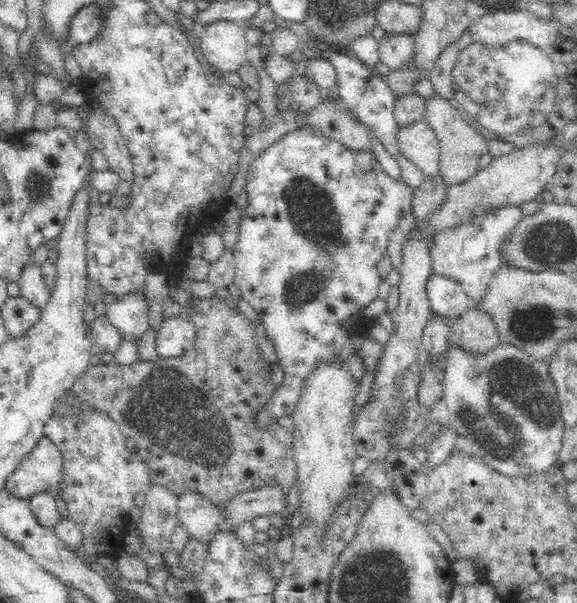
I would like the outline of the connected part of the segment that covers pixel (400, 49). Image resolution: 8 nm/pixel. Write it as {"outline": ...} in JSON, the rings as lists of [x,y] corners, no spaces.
{"outline":[[[416,34],[388,35],[380,41],[380,57],[391,71],[409,71],[423,78],[429,69],[416,62]]]}

